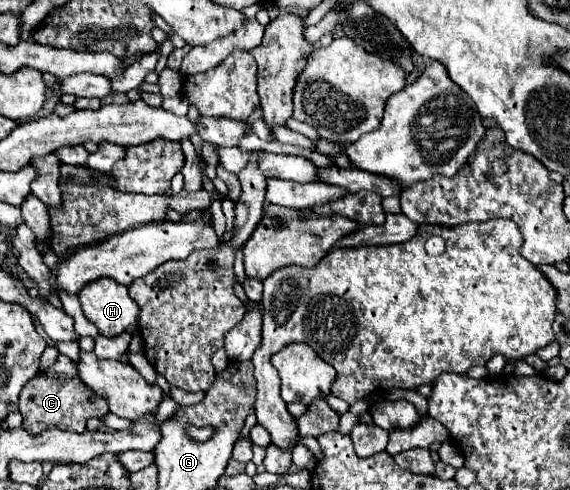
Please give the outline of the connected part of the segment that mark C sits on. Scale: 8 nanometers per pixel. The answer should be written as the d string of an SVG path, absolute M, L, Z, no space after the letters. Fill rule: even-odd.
M64 355L56 359L44 373L36 375L22 387L20 393L20 413L24 417L22 427L28 433L42 433L42 429L58 427L66 431L82 433L86 431L86 421L92 417L104 417L108 413L108 401L98 397L80 377L76 363Z

